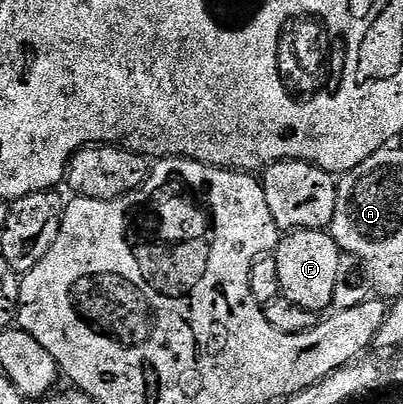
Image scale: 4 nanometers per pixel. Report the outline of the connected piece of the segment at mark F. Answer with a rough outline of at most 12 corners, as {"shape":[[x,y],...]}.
{"shape":[[296,229],[272,256],[281,296],[332,306],[344,254],[329,232]]}

